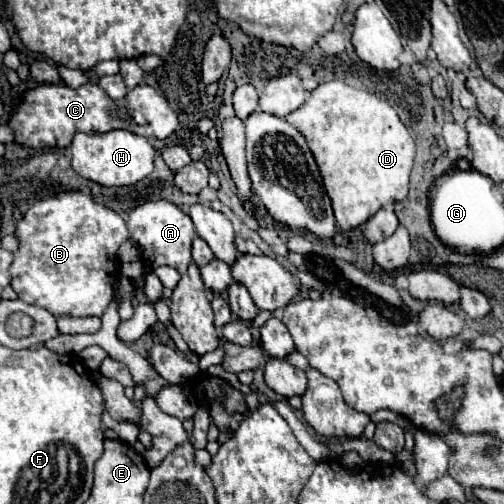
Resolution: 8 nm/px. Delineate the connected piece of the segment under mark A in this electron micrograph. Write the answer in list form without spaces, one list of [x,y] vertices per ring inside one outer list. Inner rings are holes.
[[[158,200],[158,202],[144,202],[136,206],[130,216],[128,216],[128,230],[130,238],[140,246],[140,256],[142,262],[148,268],[158,268],[158,266],[172,266],[178,272],[184,272],[188,264],[192,262],[192,240],[196,236],[194,224],[188,214],[184,214],[176,204],[168,200]]]

